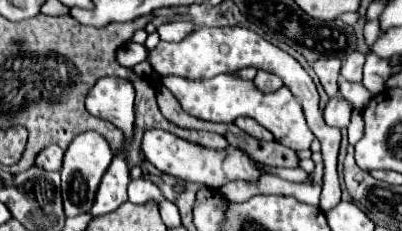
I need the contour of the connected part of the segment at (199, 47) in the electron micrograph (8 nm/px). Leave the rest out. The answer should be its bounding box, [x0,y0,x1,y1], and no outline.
[149,27,341,211]

